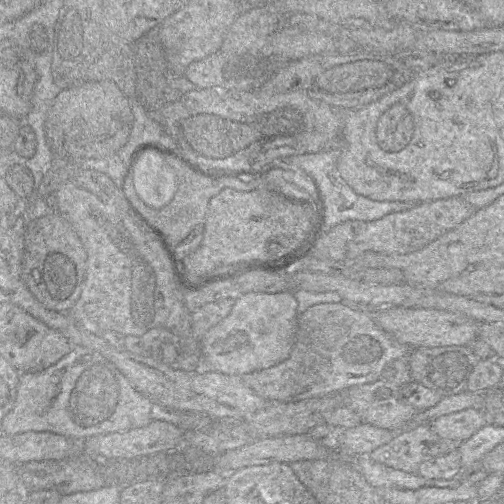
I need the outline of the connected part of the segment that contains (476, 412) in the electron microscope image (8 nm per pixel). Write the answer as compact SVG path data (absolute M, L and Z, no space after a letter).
M477 407L444 415L430 423L432 430L442 439L458 444L473 436L487 425L483 413Z

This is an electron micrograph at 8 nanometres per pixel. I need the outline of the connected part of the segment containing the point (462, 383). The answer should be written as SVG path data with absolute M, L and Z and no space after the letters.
M469 346L416 348L408 356L412 380L442 397L456 395L465 391L468 379L480 360Z

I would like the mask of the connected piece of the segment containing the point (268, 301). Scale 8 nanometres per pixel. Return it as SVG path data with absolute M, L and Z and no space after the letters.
M293 291L241 294L229 315L210 328L201 340L202 367L229 376L275 366L288 358L296 339L297 301Z

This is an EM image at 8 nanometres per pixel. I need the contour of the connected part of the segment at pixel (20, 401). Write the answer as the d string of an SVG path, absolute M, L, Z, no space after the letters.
M72 346L72 349L68 354L66 354L57 363L48 367L47 369L41 372L20 373L16 400L12 409L5 415L2 420L2 431L3 435L6 436L14 436L26 432L51 432L73 439L85 440L97 435L125 432L128 430L144 427L152 420L153 408L155 411L155 409L161 407L157 406L149 398L138 392L130 384L126 377L115 367L115 365L105 359L100 353L81 346Z

